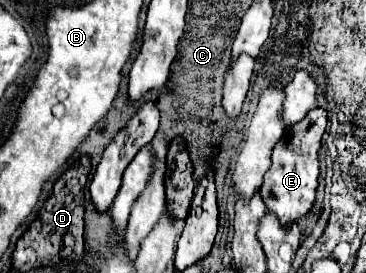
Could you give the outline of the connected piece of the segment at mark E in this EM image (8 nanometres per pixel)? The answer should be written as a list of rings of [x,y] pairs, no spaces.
[[[315,107],[307,113],[303,121],[293,125],[281,141],[273,149],[273,165],[265,173],[265,181],[259,189],[261,199],[265,201],[265,207],[269,213],[273,213],[281,227],[289,227],[299,217],[307,215],[315,203],[315,189],[317,189],[317,177],[319,177],[319,159],[317,151],[321,147],[321,137],[327,127],[327,111]]]

